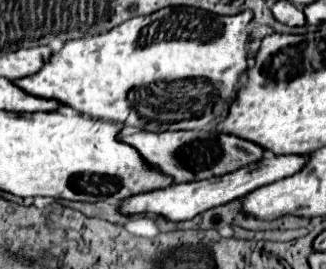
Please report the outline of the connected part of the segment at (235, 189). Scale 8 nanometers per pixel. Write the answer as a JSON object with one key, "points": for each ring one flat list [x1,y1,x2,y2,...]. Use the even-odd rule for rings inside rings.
{"points":[[268,154,262,160,248,164,244,168,238,168,226,176,218,176,218,178,208,178,202,182,188,182,188,184,172,184,170,188,162,188,162,190,154,190,154,192,146,192,142,196,132,196,128,198,122,206,120,212,124,214,140,214,140,212,150,212,150,214,162,214,168,220,180,222,180,220,190,220,196,214,210,210,214,206,222,206,228,204,236,198,242,198,246,194,250,194,252,190,272,184,276,180,288,178,294,172,298,172,300,168,306,166,306,162,310,160,310,154,284,154,284,156,276,156,276,154]]}

